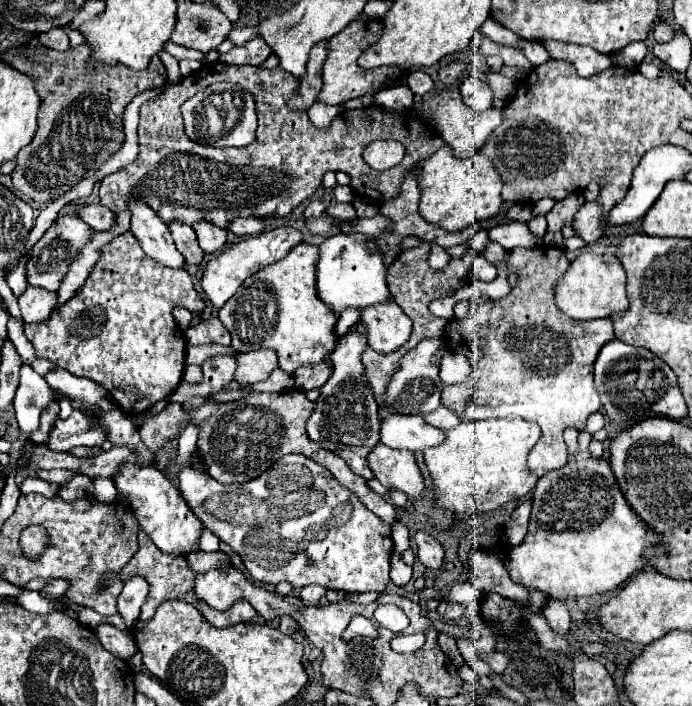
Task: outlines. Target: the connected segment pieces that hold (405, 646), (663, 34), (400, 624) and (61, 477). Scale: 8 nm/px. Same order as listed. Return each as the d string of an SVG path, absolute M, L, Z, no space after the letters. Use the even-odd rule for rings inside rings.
M424 632L410 634L410 636L398 636L398 640L392 640L392 648L400 654L414 652L414 650L422 648L422 644L424 644Z
M660 22L660 24L654 26L654 32L652 32L652 34L654 34L654 40L656 40L656 42L670 42L676 32L674 32L672 26Z
M378 606L376 622L380 626L392 630L392 632L402 632L410 624L406 614L400 608L396 608L396 606Z
M40 470L38 478L54 482L54 484L64 484L68 480L72 480L74 476L78 476L80 472L72 472L72 470Z

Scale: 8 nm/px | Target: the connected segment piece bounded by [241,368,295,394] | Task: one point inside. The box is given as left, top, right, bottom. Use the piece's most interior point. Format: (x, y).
(279, 381)

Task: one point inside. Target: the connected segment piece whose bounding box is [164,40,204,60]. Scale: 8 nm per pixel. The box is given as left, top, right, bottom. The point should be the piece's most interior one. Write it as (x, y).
(178, 52)

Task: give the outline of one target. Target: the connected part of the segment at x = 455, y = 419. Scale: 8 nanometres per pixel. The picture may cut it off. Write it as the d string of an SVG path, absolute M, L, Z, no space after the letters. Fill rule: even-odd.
M438 406L438 410L436 412L430 412L428 416L424 416L426 418L426 422L428 424L432 424L432 426L436 426L436 428L442 428L442 430L450 430L452 426L456 426L456 424L460 424L462 420L460 420L460 416L456 416L450 408L446 408L446 406Z

